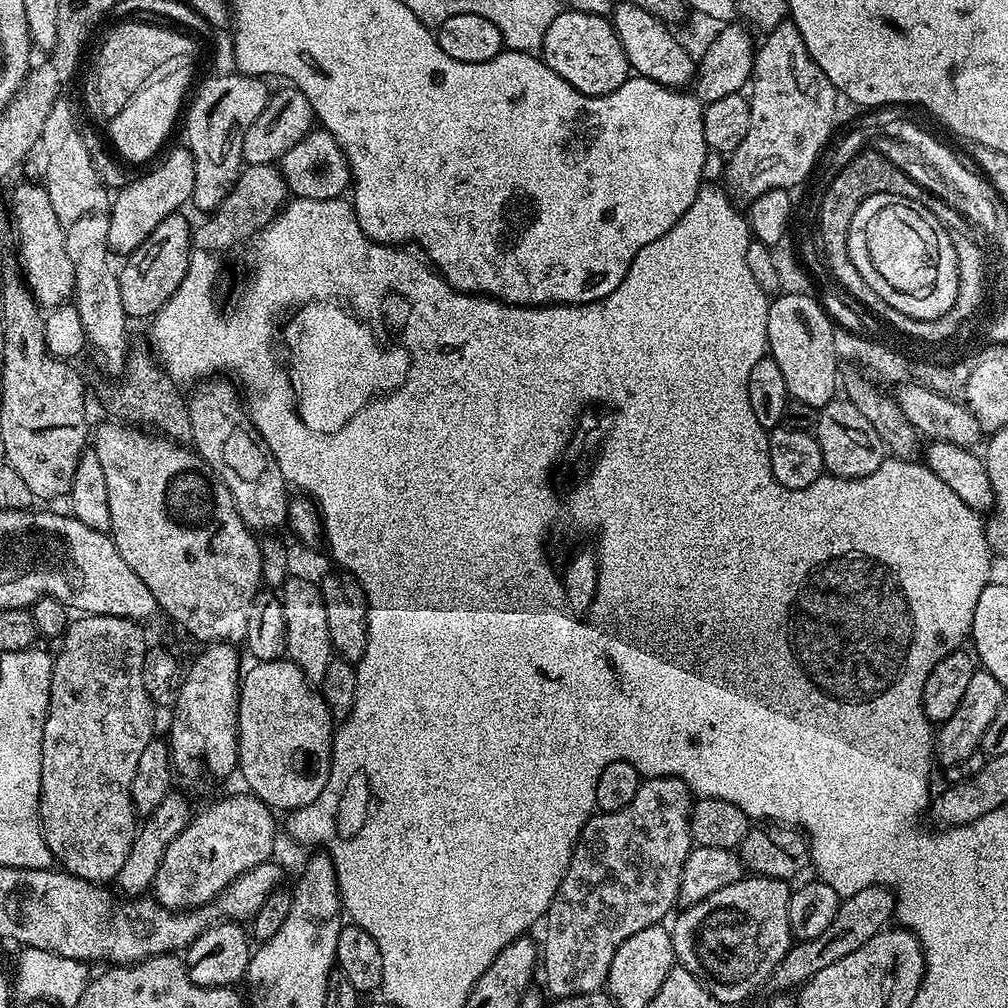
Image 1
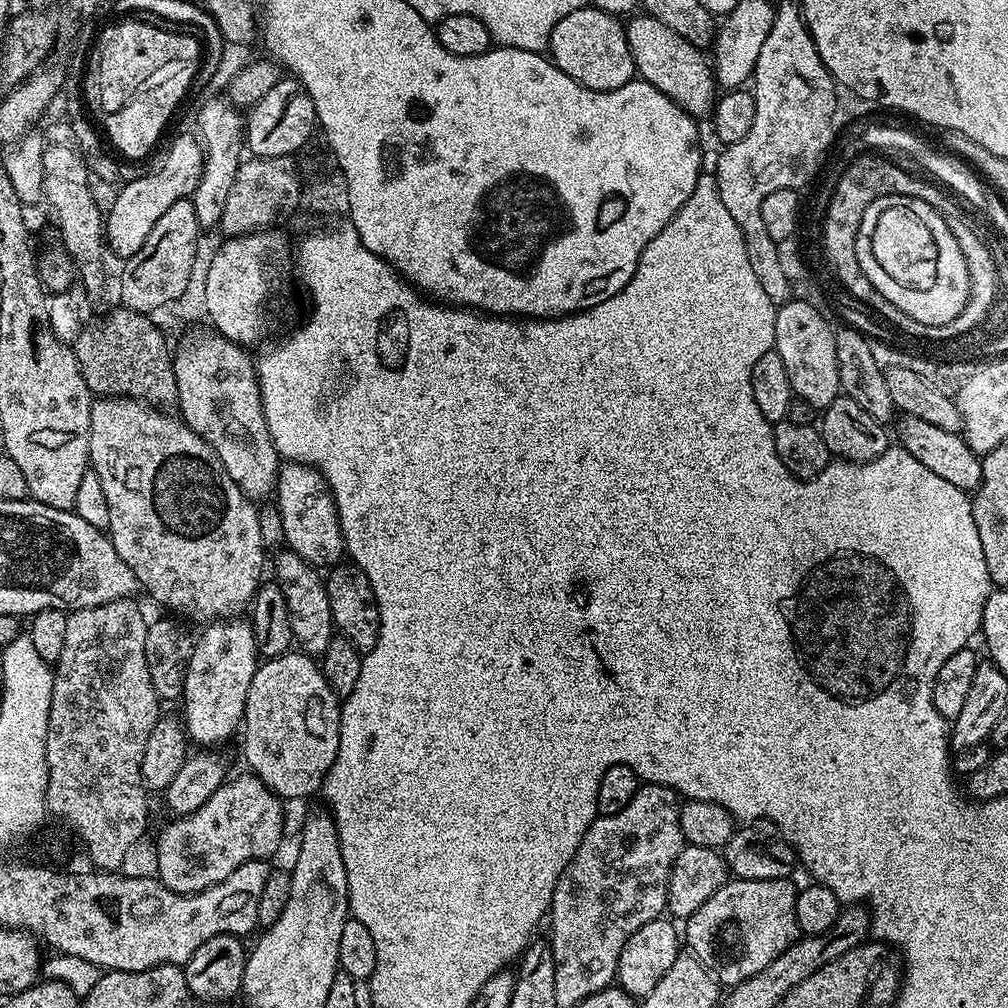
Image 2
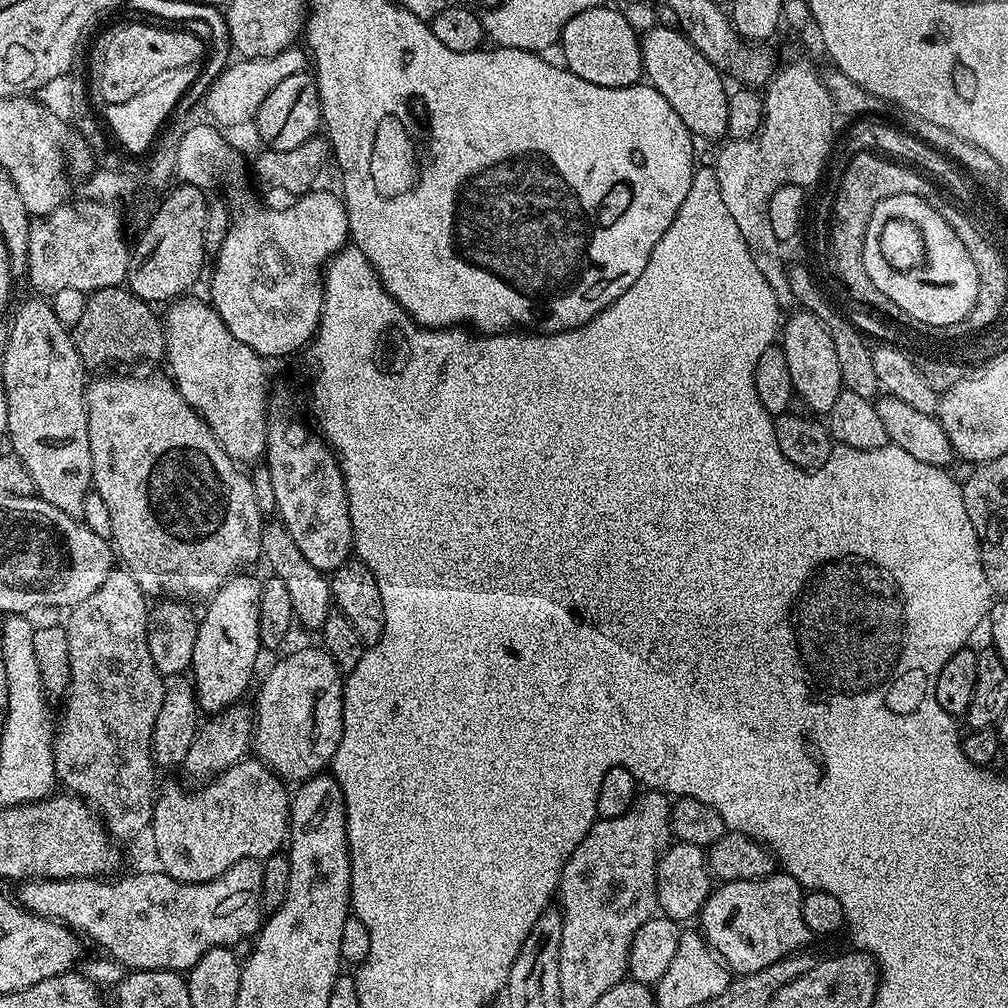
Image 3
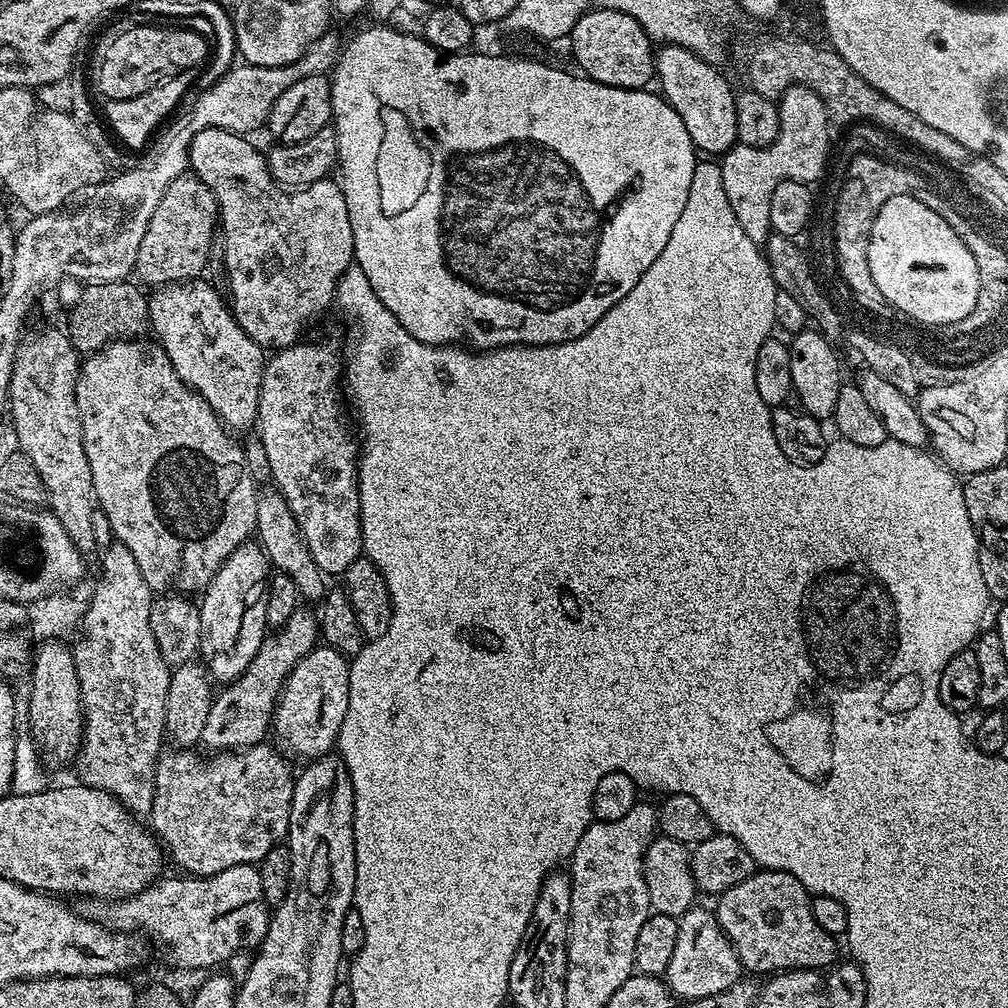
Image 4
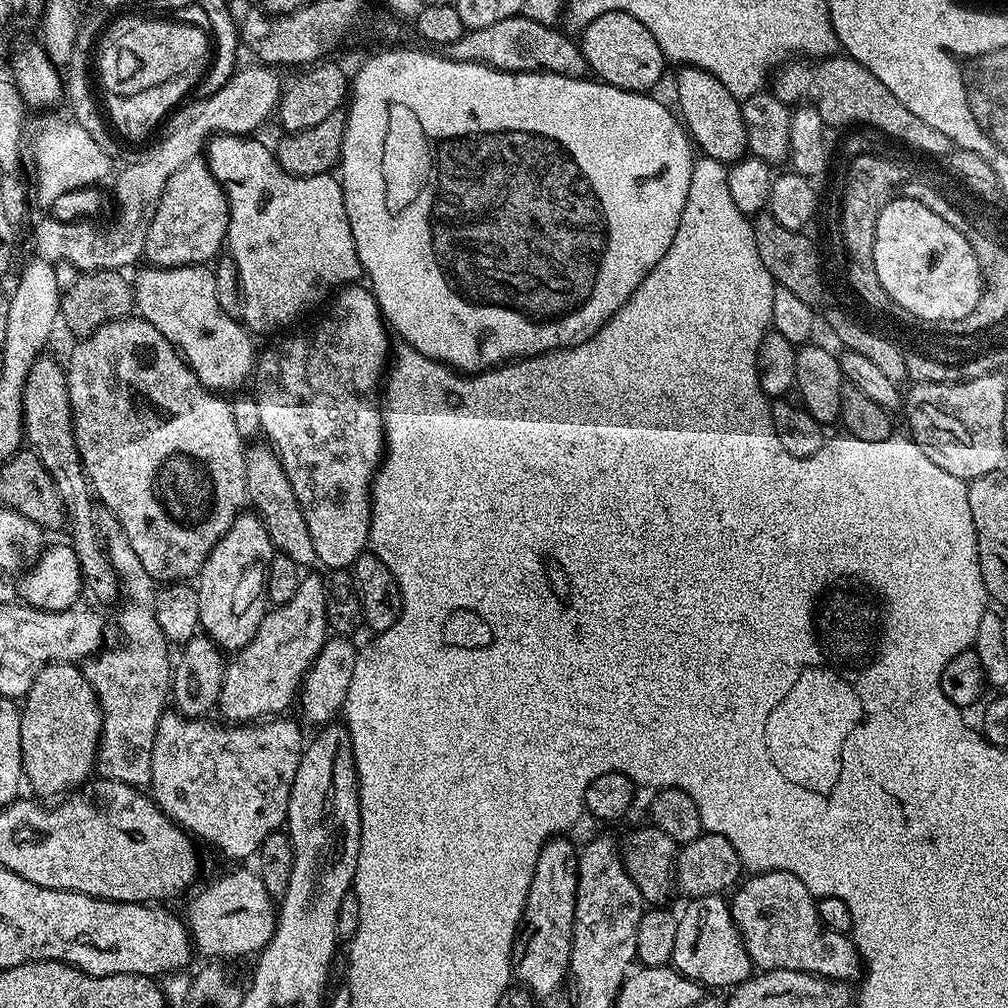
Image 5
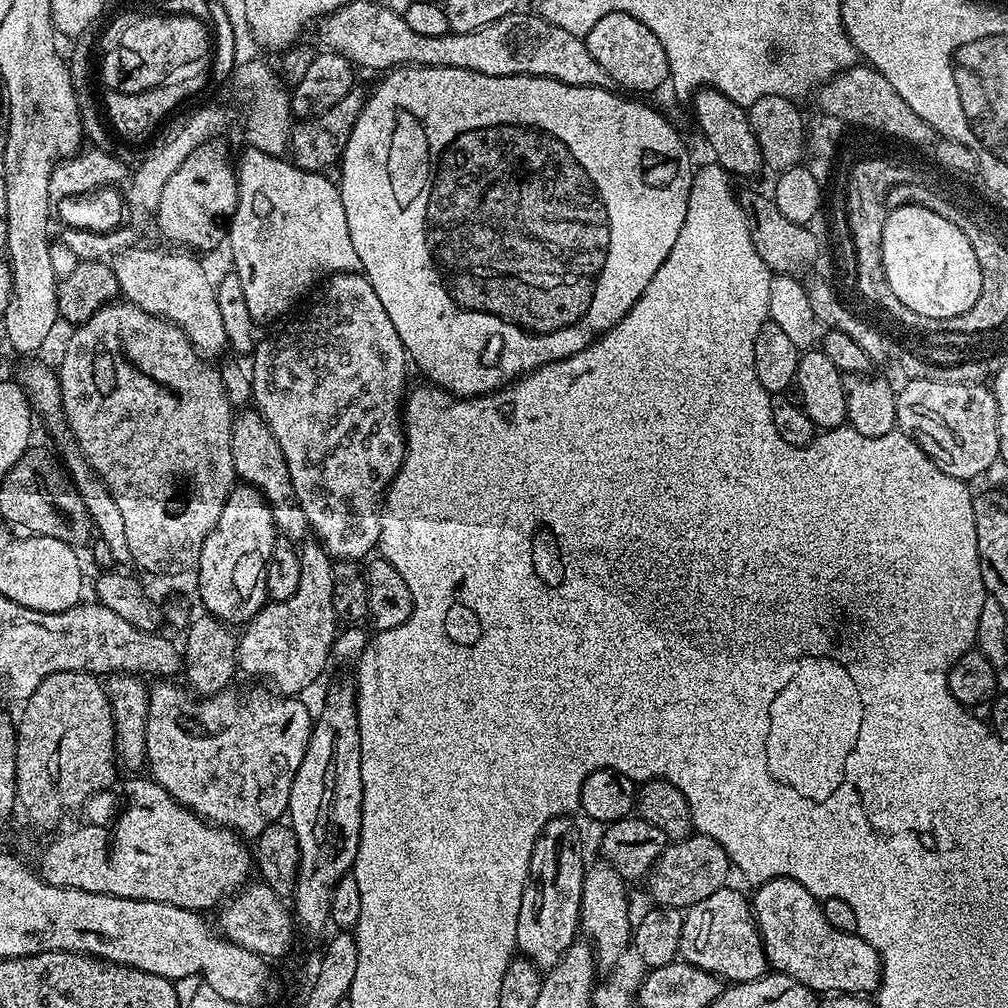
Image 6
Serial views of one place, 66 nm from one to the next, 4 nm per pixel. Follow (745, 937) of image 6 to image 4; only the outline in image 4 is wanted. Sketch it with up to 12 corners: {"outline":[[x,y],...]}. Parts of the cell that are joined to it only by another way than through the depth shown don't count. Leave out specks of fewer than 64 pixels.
{"outline":[[693,906],[666,973],[673,997],[733,988],[742,965],[711,907]]}

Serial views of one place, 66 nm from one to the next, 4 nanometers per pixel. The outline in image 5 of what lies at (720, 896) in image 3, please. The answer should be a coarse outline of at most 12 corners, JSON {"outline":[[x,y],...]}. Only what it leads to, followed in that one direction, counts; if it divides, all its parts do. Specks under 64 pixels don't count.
{"outline":[[789,872],[731,893],[757,969],[841,982],[860,951]]}

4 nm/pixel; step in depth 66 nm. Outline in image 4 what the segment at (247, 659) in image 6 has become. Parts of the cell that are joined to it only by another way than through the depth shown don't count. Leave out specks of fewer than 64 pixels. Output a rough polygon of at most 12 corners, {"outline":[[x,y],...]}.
{"outline":[[298,610],[215,693],[199,738],[213,753],[269,735],[284,680],[318,644]]}

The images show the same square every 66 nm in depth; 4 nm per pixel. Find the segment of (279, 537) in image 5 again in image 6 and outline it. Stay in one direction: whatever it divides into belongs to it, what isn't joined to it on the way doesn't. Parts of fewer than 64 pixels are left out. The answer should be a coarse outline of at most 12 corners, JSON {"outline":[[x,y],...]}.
{"outline":[[259,412],[233,415],[237,477],[272,507],[277,533],[310,529],[278,438]]}

